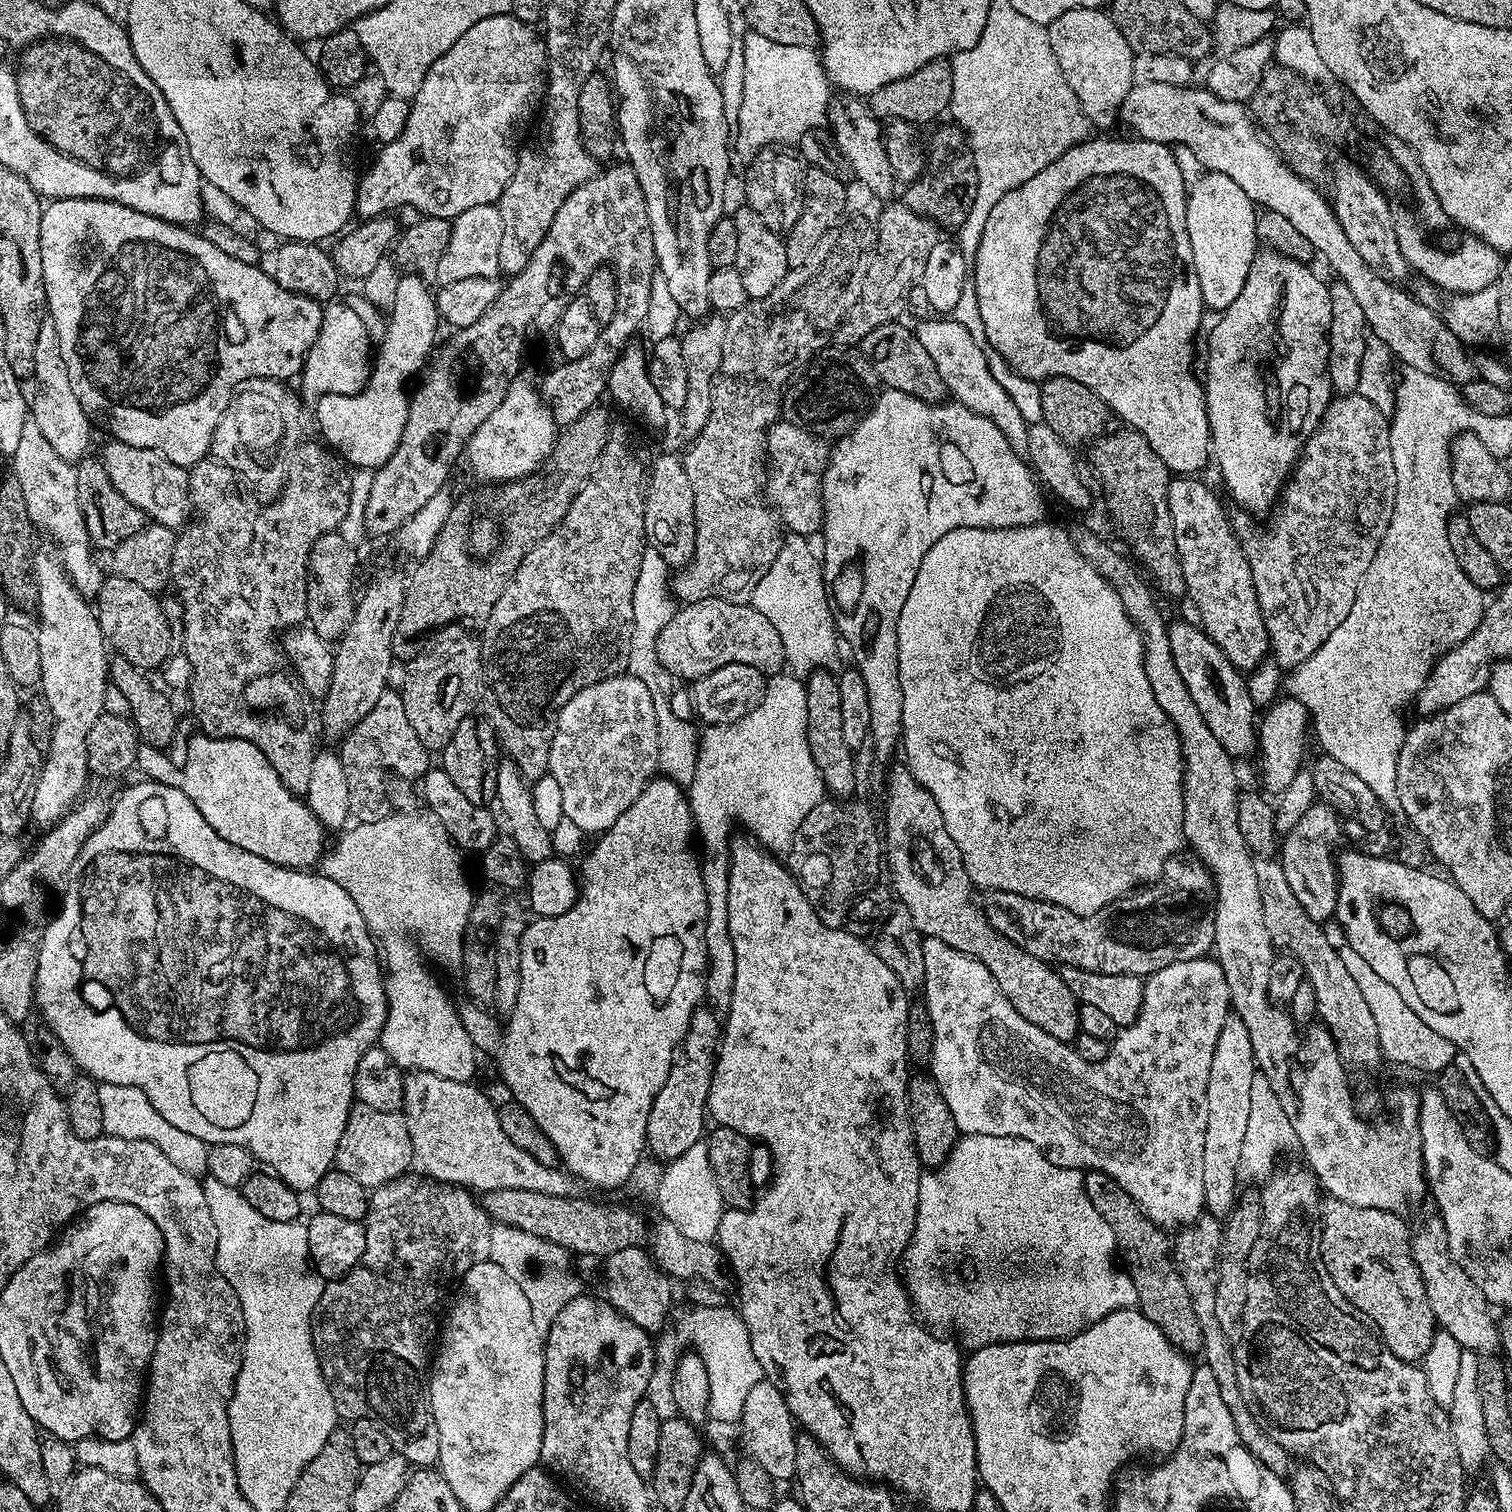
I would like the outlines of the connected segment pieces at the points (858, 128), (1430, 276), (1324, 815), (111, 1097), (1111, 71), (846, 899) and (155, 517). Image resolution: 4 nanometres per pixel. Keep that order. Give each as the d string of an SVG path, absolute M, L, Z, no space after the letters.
M836 94L828 103L828 121L830 131L840 147L840 155L845 165L852 167L852 176L860 180L874 194L881 198L891 197L894 181L890 170L890 158L884 149L882 124L873 116L869 105L855 94Z
M1397 223L1398 246L1402 246L1402 254L1406 258L1409 269L1413 273L1425 276L1436 288L1441 288L1444 294L1459 294L1462 292L1477 292L1483 288L1491 288L1500 279L1502 267L1501 253L1488 244L1475 238L1464 238L1453 252L1443 252L1435 248L1424 237L1424 232L1416 224Z
M1314 803L1298 818L1294 830L1283 833L1278 848L1278 863L1287 871L1290 890L1294 890L1309 918L1317 922L1331 921L1336 914L1338 860L1334 852L1332 856L1332 847L1340 840L1339 819L1336 809L1329 804Z
M100 1084L98 1099L102 1106L102 1126L107 1135L154 1142L154 1146L158 1146L158 1150L162 1150L162 1154L166 1154L166 1158L170 1158L170 1162L174 1162L178 1170L197 1178L207 1173L209 1145L202 1138L186 1130L178 1130L174 1122L166 1122L166 1118L162 1118L158 1110L154 1110L150 1098L142 1094L142 1090L134 1086Z
M1075 8L1066 10L1066 14L1058 14L1052 24L1047 25L1050 50L1054 50L1054 58L1058 58L1058 66L1074 94L1078 98L1089 125L1108 128L1117 123L1120 103L1133 86L1132 79L1132 48L1122 38L1122 30L1113 22L1107 11L1098 8Z
M825 798L802 818L802 826L798 826L798 834L794 834L794 842L786 854L786 867L800 884L804 897L812 904L812 909L826 926L844 928L848 911L853 902L862 893L877 883L876 875L882 872L882 834L878 822L872 818L872 812L856 798Z
M121 440L108 442L102 463L106 474L110 474L114 490L118 490L122 498L138 506L138 510L142 510L149 521L173 530L179 530L188 523L190 509L193 507L192 499L188 497L189 469L168 460L155 448L135 448L123 444Z

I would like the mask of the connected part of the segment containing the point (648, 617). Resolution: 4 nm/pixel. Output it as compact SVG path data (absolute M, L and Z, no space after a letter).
M651 546L645 549L642 566L639 567L638 580L634 586L634 623L631 626L630 658L628 659L627 675L640 678L646 684L650 692L650 698L654 703L656 719L660 718L660 708L668 704L668 712L671 712L670 698L676 690L676 682L673 676L662 666L657 658L658 634L662 627L670 622L670 618L676 609L676 602L671 593L670 569L665 559Z

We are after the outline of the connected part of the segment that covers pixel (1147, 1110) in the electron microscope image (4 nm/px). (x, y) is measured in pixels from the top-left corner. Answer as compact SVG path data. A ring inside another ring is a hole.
M933 936L924 941L924 986L922 999L928 1006L930 1022L934 1030L932 1043L932 1062L930 1075L936 1081L942 1098L946 1098L946 1106L950 1106L950 1114L954 1114L957 1133L966 1136L1013 1136L1026 1142L1034 1142L1037 1150L1043 1153L1050 1162L1063 1168L1079 1168L1093 1172L1105 1172L1130 1198L1136 1200L1136 1205L1147 1214L1156 1225L1165 1230L1179 1230L1193 1224L1199 1216L1205 1215L1204 1183L1202 1182L1202 1154L1206 1146L1204 1131L1206 1130L1206 1082L1210 1078L1210 1062L1214 1062L1214 1046L1218 1042L1218 1034L1230 1015L1228 983L1226 974L1222 974L1222 966L1215 958L1198 960L1176 960L1170 966L1160 968L1144 980L1144 997L1140 1003L1140 1012L1135 1020L1125 1023L1117 1031L1111 1041L1108 1057L1102 1062L1086 1062L1078 1056L1071 1043L1046 1034L1034 1022L1026 1022L1014 1006L1002 994L998 982L974 958L946 946Z

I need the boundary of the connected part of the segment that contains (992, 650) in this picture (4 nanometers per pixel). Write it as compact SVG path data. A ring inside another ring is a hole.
M1049 522L1027 524L1017 528L956 528L950 534L938 538L934 546L922 558L922 566L918 566L918 578L914 578L914 586L910 586L910 595L906 597L906 606L902 606L902 679L904 682L904 734L902 737L903 759L908 768L918 778L918 782L938 802L938 810L942 810L942 818L946 822L946 830L950 830L950 838L954 838L954 846L962 850L962 862L966 866L966 874L970 874L973 885L980 890L997 888L1003 892L1013 892L1029 896L1035 900L1045 900L1051 904L1062 906L1071 912L1086 913L1102 910L1100 904L1104 900L1112 900L1116 892L1124 892L1132 880L1148 880L1148 876L1156 876L1160 872L1160 860L1176 848L1176 840L1180 840L1180 804L1184 801L1184 759L1180 753L1180 739L1176 728L1166 718L1166 714L1158 706L1154 698L1154 690L1150 690L1150 678L1146 678L1144 669L1144 643L1139 630L1130 622L1122 600L1108 583L1082 558L1076 549L1076 541L1067 536L1060 528Z

